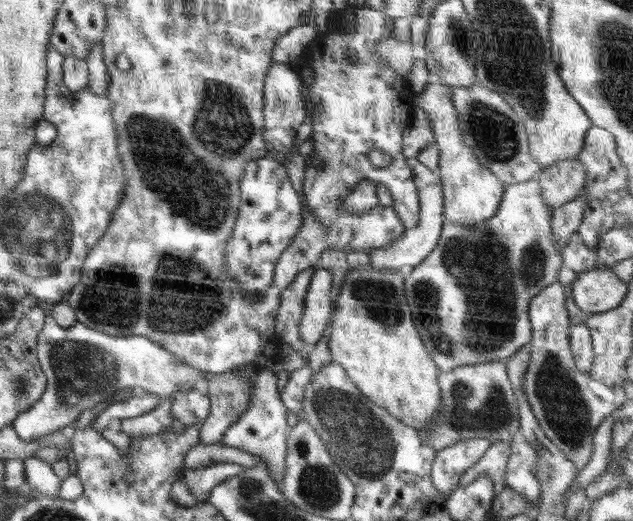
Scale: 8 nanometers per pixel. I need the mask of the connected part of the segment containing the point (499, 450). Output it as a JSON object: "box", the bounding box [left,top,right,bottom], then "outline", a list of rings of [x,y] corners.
{"box":[459,441,511,499],"outline":[[[507,441],[490,444],[481,459],[461,476],[459,486],[469,485],[474,479],[484,475],[494,483],[493,499],[495,499],[505,485],[504,475],[510,458],[510,448],[511,443],[507,443]]]}

